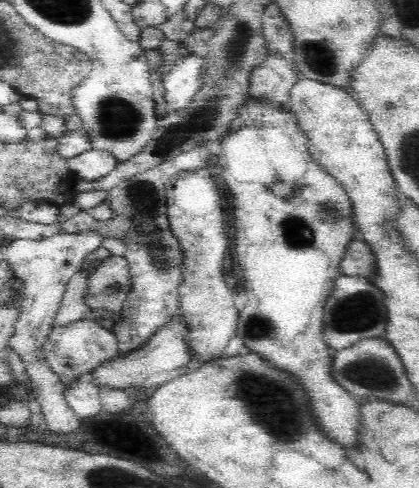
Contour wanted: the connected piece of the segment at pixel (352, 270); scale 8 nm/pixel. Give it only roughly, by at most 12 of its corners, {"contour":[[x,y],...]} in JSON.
{"contour":[[365,239],[349,244],[341,263],[345,275],[373,279],[376,255]]}

